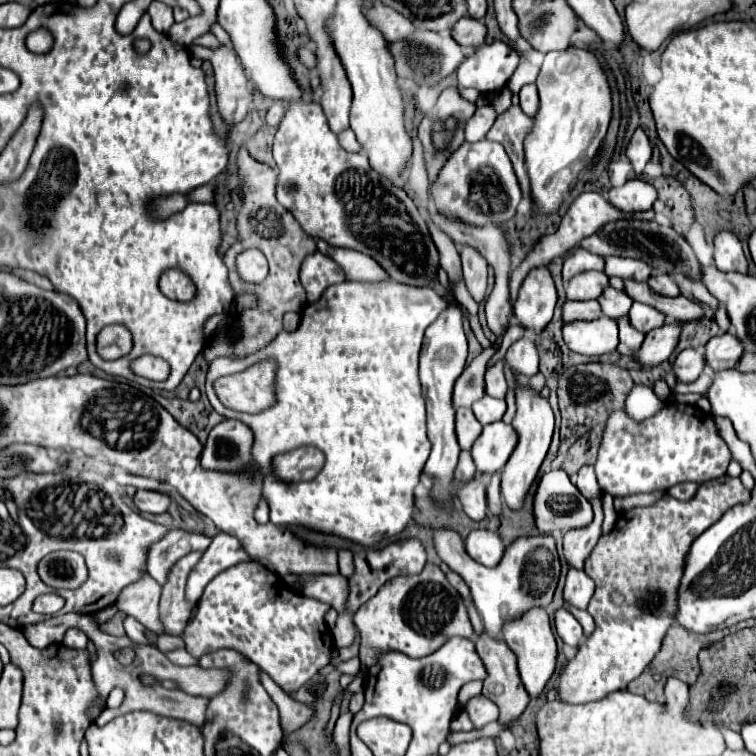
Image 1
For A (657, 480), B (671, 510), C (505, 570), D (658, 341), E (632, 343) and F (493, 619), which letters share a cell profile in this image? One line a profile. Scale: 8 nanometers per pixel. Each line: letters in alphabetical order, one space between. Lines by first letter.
A
B
C F
D
E

